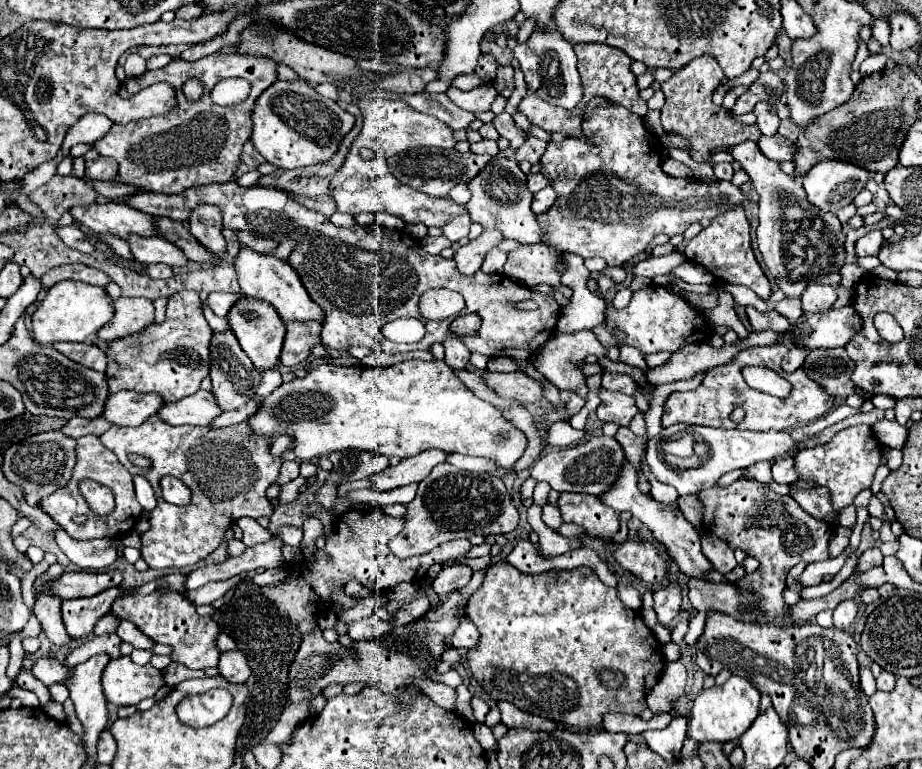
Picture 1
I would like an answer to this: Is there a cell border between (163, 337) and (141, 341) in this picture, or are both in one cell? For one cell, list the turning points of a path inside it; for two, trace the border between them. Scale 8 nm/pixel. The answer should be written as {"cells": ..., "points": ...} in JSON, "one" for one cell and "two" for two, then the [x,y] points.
{"cells":"one","points":[[152,337]]}

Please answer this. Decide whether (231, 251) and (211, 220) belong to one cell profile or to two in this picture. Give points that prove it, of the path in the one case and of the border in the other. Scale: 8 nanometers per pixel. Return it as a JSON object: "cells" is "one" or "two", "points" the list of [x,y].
{"cells":"two","points":[[223,227],[222,236],[224,236],[224,238],[226,239],[226,251],[224,258]]}

